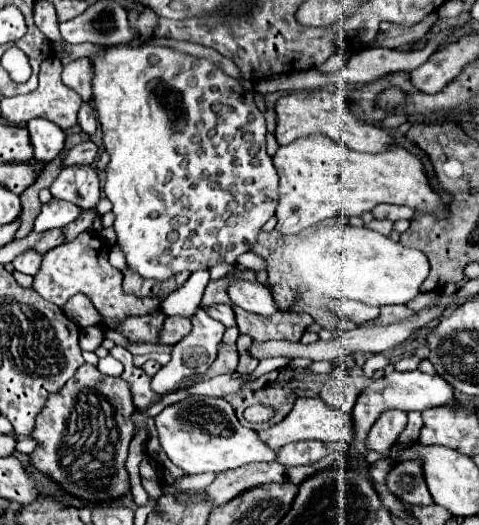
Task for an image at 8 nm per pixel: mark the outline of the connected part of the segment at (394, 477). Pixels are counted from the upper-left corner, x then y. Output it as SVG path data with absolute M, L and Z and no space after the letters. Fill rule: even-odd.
M404 460L394 464L394 468L388 474L388 490L402 498L404 502L410 502L414 506L430 506L432 496L424 480L422 460Z

